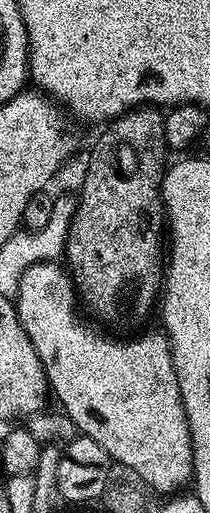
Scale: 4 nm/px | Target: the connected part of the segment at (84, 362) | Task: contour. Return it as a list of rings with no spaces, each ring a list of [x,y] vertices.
[[[58,262],[34,264],[24,271],[16,307],[20,326],[32,338],[44,366],[49,391],[62,403],[61,411],[72,418],[75,429],[100,442],[115,465],[140,474],[155,493],[185,489],[194,474],[194,451],[165,331],[146,332],[131,340],[113,340],[97,332],[89,319],[82,320],[74,281]]]

